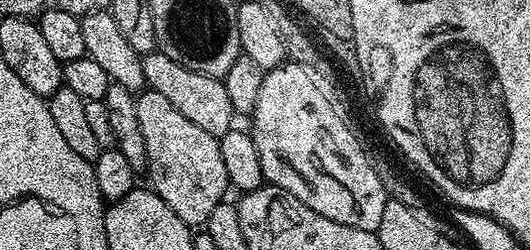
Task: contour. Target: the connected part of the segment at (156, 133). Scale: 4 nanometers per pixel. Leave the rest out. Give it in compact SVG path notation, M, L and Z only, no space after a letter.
M144 90L135 99L151 191L159 194L182 222L190 226L206 223L215 214L224 191L230 188L228 162L221 141L186 118L163 94Z

